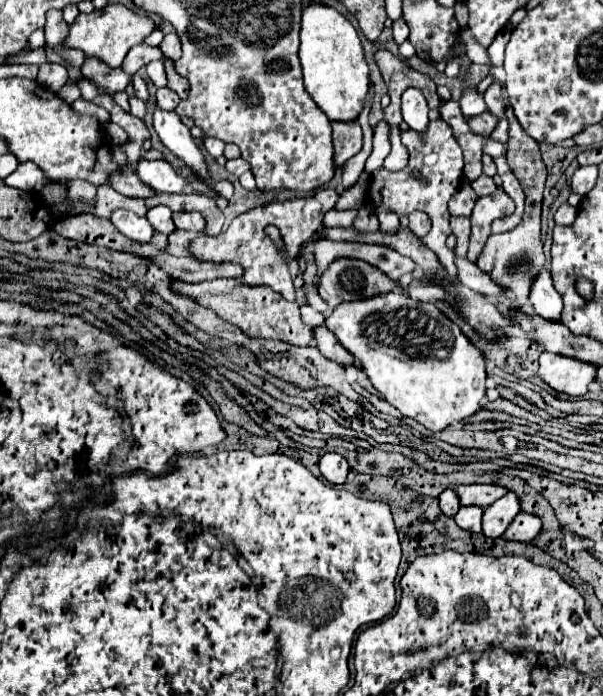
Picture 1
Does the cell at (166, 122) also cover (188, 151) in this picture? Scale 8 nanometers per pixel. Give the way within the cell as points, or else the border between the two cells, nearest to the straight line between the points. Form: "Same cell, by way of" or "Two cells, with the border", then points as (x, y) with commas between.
Same cell, by way of (174, 137)

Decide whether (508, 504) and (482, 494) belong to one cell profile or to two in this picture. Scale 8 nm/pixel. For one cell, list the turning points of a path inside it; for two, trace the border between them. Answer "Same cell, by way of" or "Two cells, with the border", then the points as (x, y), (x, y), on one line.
Two cells, with the border (484, 508), (501, 499), (508, 491)

